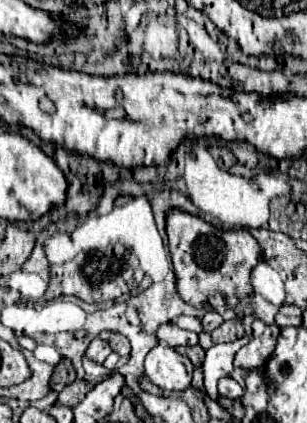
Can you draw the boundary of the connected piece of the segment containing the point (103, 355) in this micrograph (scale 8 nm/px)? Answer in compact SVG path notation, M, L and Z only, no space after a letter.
M97 337L97 339L93 339L91 345L87 347L87 353L85 353L85 355L87 355L89 359L93 359L95 363L103 363L103 361L109 357L109 353L111 353L109 343Z

